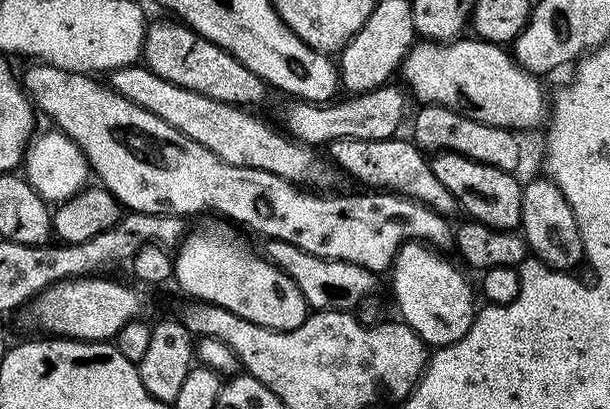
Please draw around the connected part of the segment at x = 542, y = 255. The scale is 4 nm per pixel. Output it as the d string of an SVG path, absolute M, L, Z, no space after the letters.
M540 175L537 181L527 182L524 185L520 229L529 250L541 265L549 265L557 271L572 271L579 261L585 260L582 235L578 231L574 211L562 191L553 181L549 181L547 176Z

